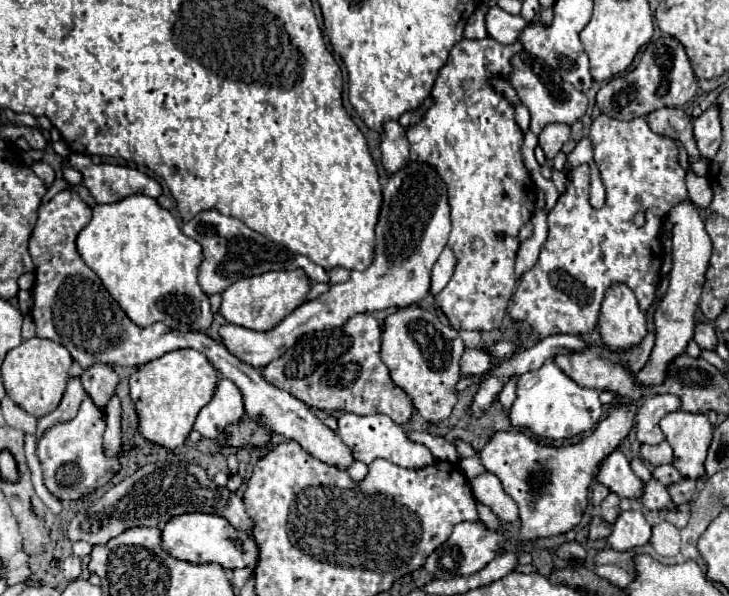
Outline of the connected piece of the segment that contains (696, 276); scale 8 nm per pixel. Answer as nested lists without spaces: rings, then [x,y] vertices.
[[[691,200],[671,208],[669,220],[673,222],[673,266],[669,272],[669,290],[655,308],[655,346],[649,356],[649,364],[635,374],[635,384],[641,384],[643,388],[665,382],[665,368],[669,368],[669,364],[683,354],[687,344],[693,340],[697,302],[701,298],[705,270],[711,258],[711,238],[705,232],[703,220]]]

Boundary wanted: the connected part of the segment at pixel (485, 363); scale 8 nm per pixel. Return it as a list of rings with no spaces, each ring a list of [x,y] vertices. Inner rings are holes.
[[[481,348],[475,350],[465,350],[461,356],[461,378],[471,378],[471,376],[483,376],[491,368],[491,356],[483,352]]]

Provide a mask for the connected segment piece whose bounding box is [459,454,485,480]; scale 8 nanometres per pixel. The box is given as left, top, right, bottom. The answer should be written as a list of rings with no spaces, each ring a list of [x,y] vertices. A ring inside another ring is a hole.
[[[479,454],[477,456],[473,456],[473,458],[469,458],[469,460],[459,460],[459,466],[461,466],[461,470],[465,472],[465,476],[469,478],[469,480],[473,480],[475,476],[479,476],[479,474],[485,474],[485,468],[481,462],[479,462]]]

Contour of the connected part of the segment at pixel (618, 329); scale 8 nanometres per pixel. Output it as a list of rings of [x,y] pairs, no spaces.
[[[615,284],[607,290],[601,304],[599,332],[611,352],[625,352],[645,338],[645,314],[637,306],[633,290],[625,284]]]

